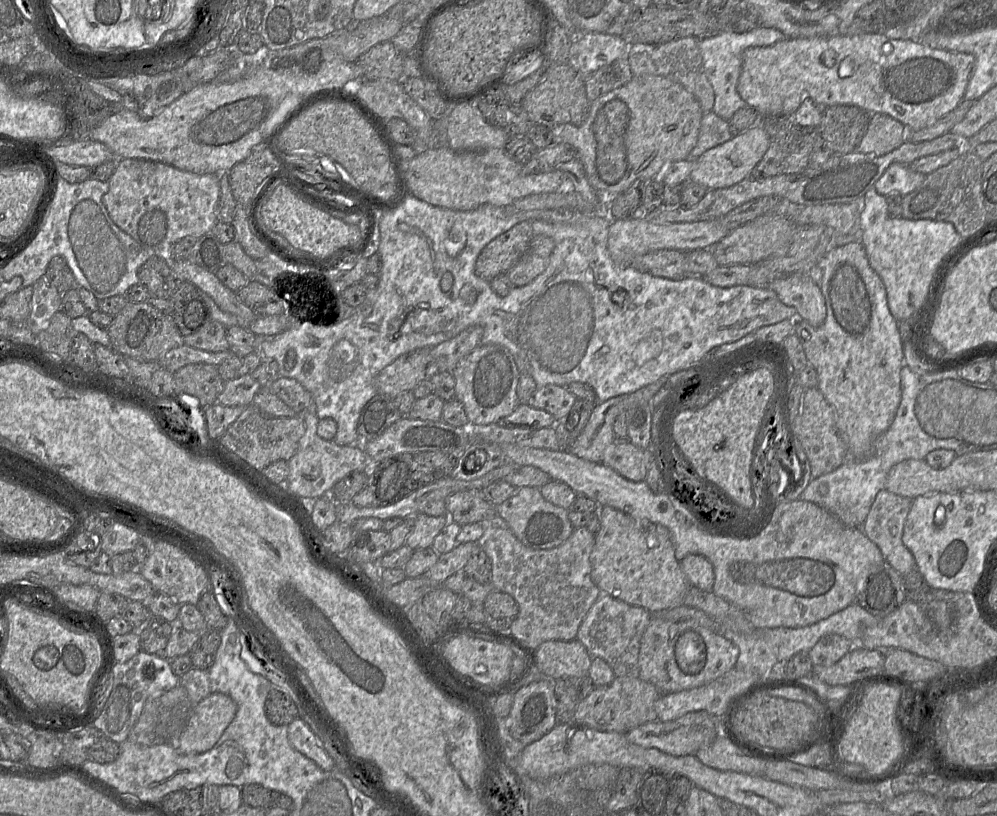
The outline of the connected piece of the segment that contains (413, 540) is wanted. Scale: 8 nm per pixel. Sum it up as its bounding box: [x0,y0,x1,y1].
[405,513,450,551]

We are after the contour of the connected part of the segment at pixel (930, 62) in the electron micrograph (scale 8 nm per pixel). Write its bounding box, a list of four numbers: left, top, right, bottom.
[737,33,974,131]

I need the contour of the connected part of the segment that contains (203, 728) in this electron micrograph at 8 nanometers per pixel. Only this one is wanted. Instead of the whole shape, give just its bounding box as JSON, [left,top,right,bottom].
[176,692,237,754]

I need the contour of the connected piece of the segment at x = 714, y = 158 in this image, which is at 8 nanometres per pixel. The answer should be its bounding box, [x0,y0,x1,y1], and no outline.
[689,124,768,190]

